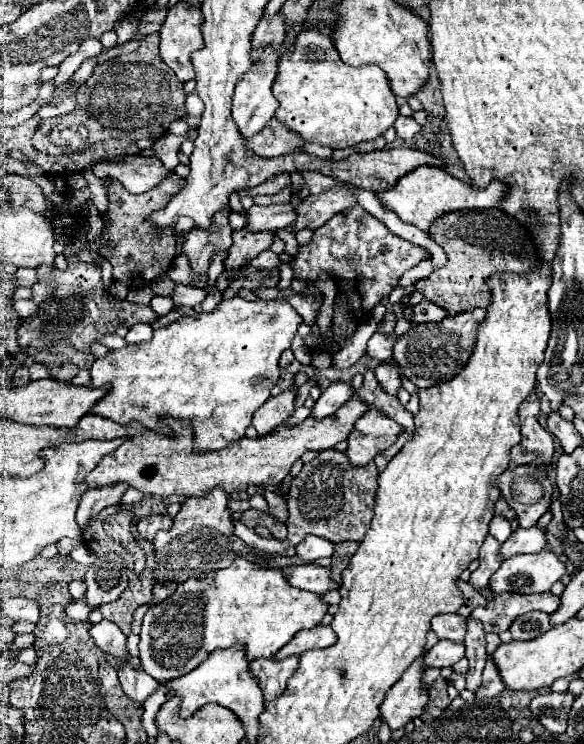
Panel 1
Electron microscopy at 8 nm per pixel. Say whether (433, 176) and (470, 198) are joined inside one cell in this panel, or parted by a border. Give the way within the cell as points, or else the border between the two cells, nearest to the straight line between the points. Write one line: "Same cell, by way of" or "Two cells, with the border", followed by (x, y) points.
Same cell, by way of (470, 197)

